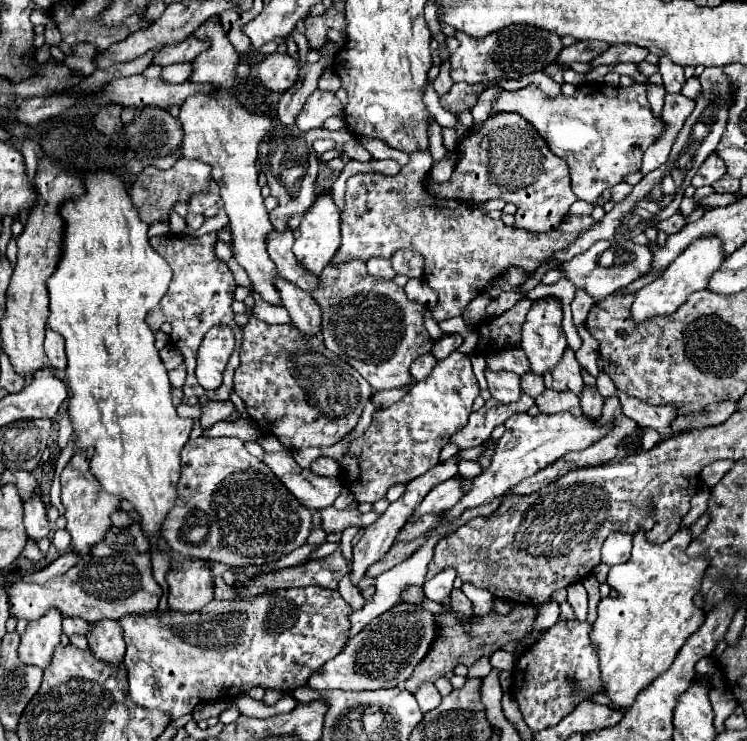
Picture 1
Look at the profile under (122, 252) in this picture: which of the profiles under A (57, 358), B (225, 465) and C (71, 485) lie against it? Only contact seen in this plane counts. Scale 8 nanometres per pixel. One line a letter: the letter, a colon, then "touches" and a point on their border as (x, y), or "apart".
A: touches (64, 346)
B: touches (174, 487)
C: touches (95, 476)

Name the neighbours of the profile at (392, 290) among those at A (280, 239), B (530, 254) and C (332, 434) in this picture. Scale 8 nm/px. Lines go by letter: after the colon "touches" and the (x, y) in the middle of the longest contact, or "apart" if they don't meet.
A: touches (316, 285)
B: touches (349, 260)
C: touches (346, 363)

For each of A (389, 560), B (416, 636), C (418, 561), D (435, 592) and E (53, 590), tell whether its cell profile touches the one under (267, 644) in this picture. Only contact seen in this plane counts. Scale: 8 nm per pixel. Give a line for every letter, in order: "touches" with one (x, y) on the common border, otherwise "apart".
A: apart
B: touches (326, 662)
C: touches (349, 624)
D: apart
E: touches (137, 613)

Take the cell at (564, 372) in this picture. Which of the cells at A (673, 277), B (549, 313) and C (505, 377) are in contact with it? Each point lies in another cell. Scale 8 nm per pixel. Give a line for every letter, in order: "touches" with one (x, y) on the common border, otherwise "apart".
A: apart
B: touches (556, 363)
C: apart

